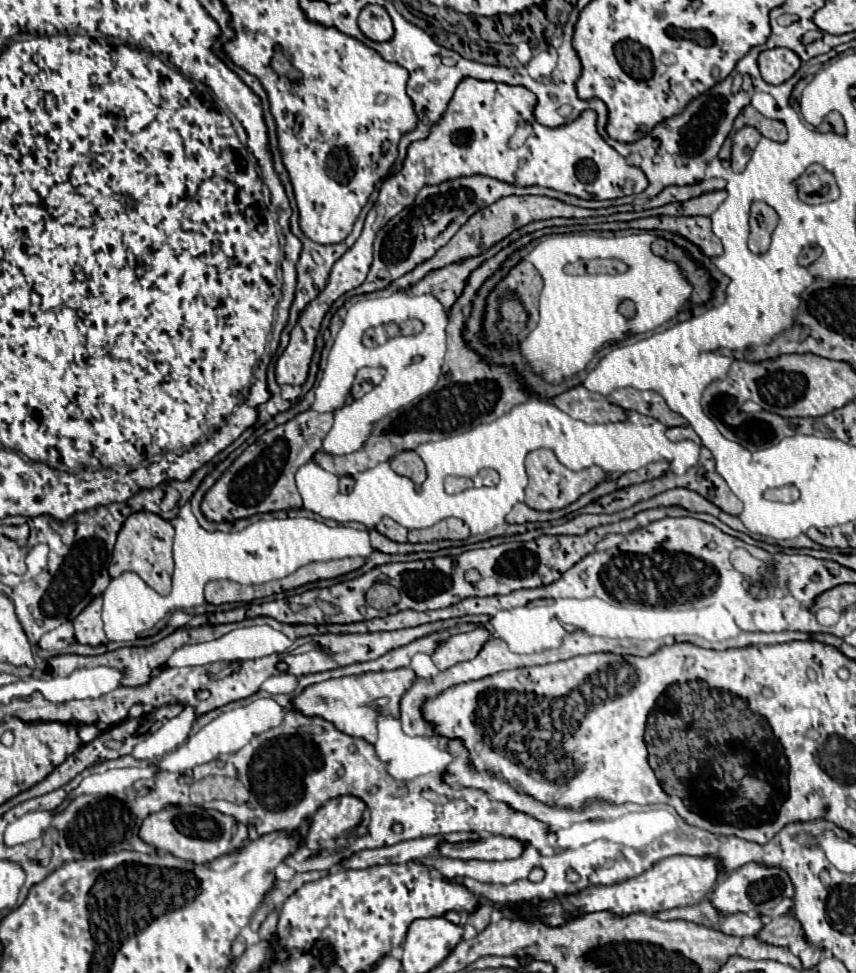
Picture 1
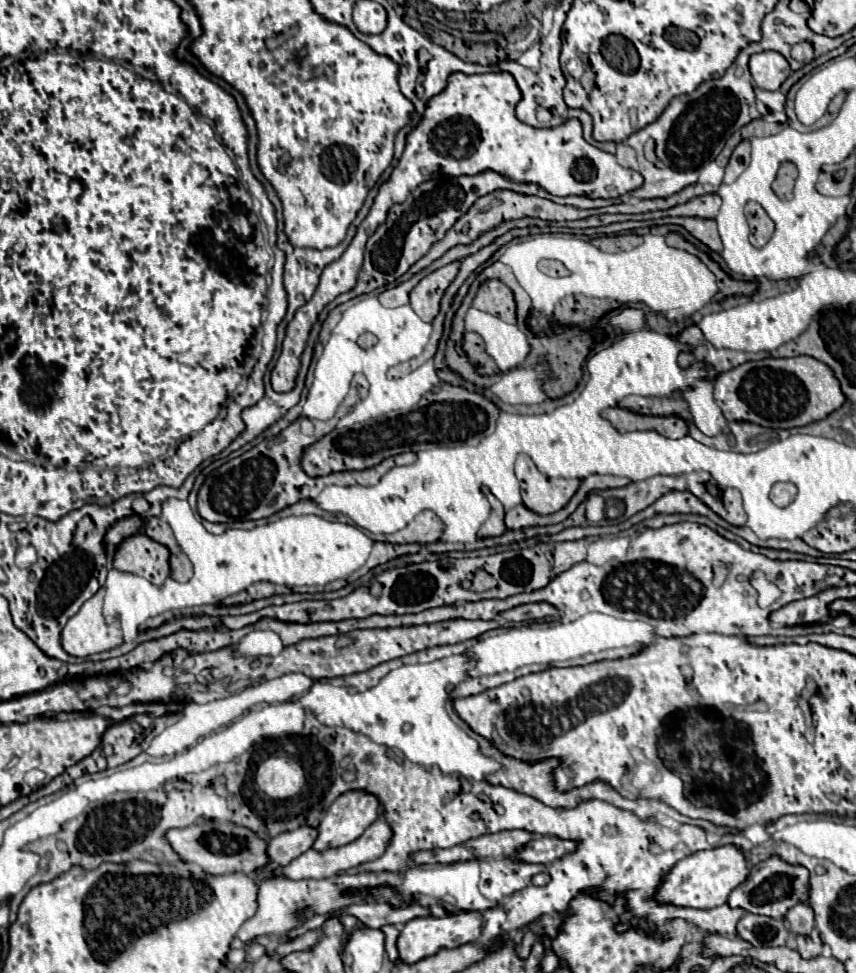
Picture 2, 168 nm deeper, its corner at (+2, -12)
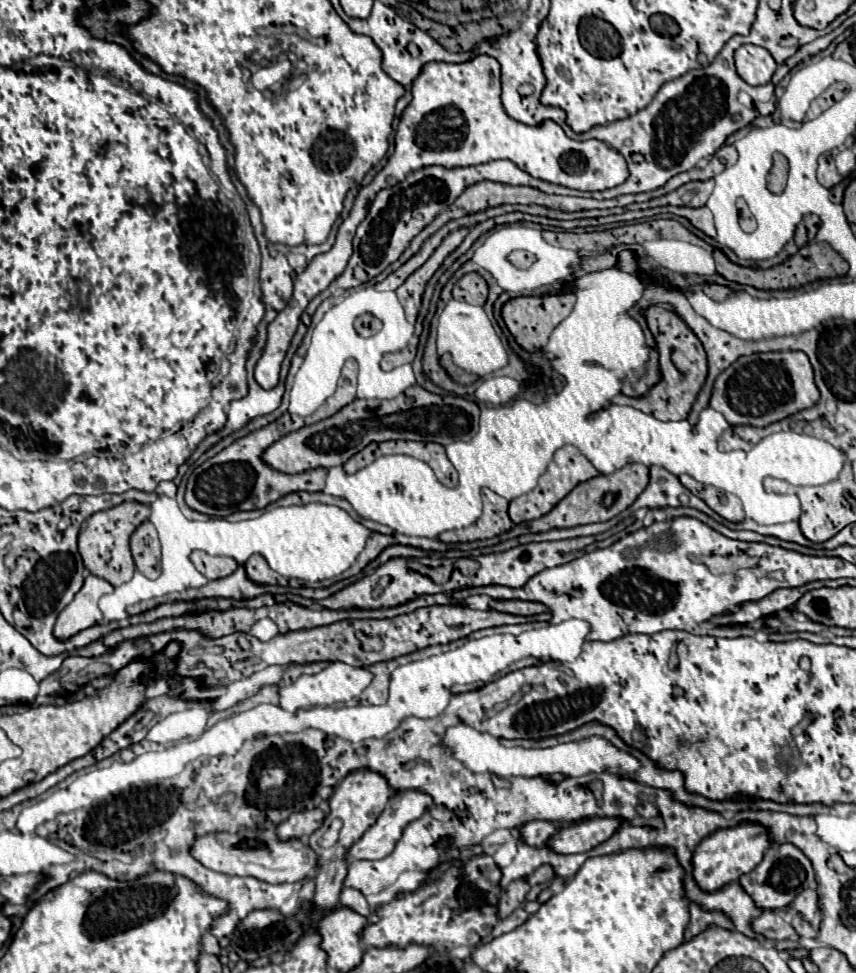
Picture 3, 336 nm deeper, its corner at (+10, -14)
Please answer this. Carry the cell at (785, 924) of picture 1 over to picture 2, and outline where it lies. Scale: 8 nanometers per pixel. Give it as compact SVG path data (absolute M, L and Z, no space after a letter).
M796 903L788 913L786 919L790 921L790 933L792 935L812 935L816 931L814 927L814 911L808 903Z

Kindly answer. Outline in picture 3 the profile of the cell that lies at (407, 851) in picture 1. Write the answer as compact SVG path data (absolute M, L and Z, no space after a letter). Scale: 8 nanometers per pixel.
M530 821L520 827L520 841L530 847L542 847L550 835L554 835L556 825L548 821Z

